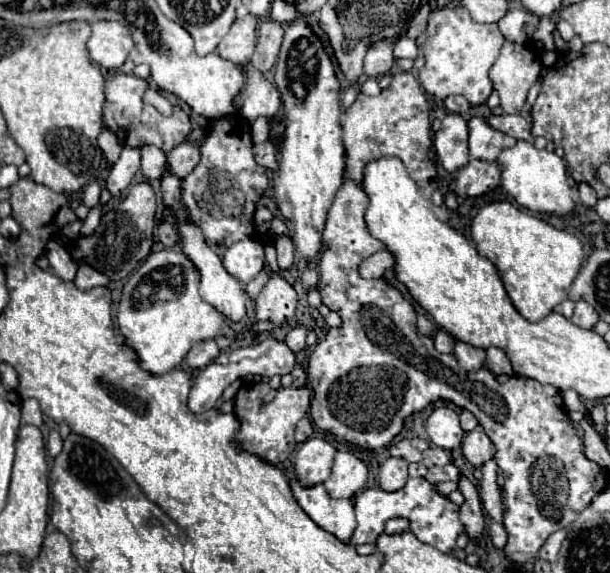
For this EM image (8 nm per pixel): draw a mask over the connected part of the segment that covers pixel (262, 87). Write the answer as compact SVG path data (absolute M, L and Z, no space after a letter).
M252 65L248 67L248 79L246 79L246 87L242 93L242 107L240 107L240 115L252 123L256 117L268 117L272 119L280 107L280 95L278 89L272 81L268 81L260 71L252 69Z

